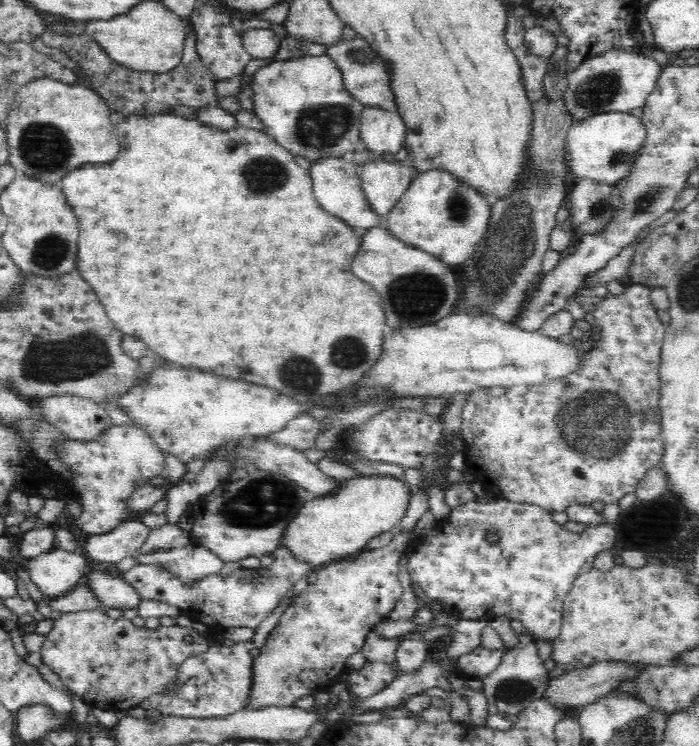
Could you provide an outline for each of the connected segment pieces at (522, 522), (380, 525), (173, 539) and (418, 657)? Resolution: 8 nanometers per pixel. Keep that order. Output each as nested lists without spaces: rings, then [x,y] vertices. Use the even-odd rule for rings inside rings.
[[[497,497],[485,503],[474,500],[458,505],[446,518],[436,521],[430,532],[424,532],[424,536],[415,536],[410,542],[412,556],[407,560],[407,570],[411,584],[422,590],[427,598],[438,601],[460,620],[474,620],[481,624],[483,618],[490,620],[503,615],[522,621],[522,626],[542,640],[552,640],[559,635],[562,601],[572,581],[580,573],[590,570],[596,553],[612,549],[616,540],[613,523],[589,527],[580,533],[570,532],[553,520],[546,508]],[[488,529],[498,533],[498,542],[490,544],[486,540],[483,534]]]
[[[358,476],[352,480],[344,480],[343,488],[332,495],[308,497],[302,508],[285,524],[279,546],[285,548],[298,562],[311,564],[314,569],[347,558],[355,552],[365,550],[368,540],[381,532],[395,530],[411,498],[410,487],[405,481],[380,476]]]
[[[166,524],[150,529],[147,539],[138,547],[137,554],[152,554],[188,544],[192,544],[188,532],[176,524]]]
[[[418,632],[404,634],[395,652],[400,672],[408,674],[419,671],[429,658],[428,648],[424,635]]]

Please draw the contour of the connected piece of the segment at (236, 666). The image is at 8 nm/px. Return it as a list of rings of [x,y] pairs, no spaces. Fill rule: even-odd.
[[[252,642],[236,643],[232,648],[222,645],[208,646],[204,652],[187,656],[176,668],[177,673],[171,680],[172,684],[154,691],[138,705],[144,708],[145,714],[150,719],[169,714],[194,718],[225,717],[245,709],[251,699],[252,676],[254,676],[253,658],[250,656],[252,648],[254,648]]]

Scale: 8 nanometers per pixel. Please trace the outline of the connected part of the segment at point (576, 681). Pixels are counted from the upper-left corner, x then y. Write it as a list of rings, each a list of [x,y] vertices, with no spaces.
[[[620,662],[596,663],[584,668],[576,668],[575,671],[564,673],[562,676],[548,679],[545,689],[542,691],[541,700],[551,704],[558,710],[586,706],[602,698],[616,688],[618,681],[629,679],[636,674],[635,666]]]

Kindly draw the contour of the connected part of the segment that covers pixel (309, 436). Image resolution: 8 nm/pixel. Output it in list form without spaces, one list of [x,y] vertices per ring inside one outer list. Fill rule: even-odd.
[[[302,412],[296,415],[296,418],[288,421],[284,428],[281,428],[278,432],[270,433],[262,439],[275,442],[280,446],[288,446],[304,451],[314,448],[316,435],[323,426],[313,421],[308,413]]]

